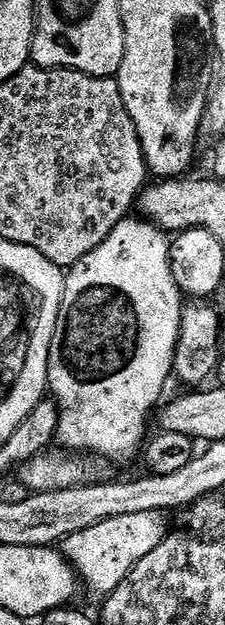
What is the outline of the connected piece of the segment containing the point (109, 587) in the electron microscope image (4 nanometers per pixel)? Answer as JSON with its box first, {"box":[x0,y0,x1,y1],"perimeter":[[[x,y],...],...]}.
{"box":[59,511,168,595],"perimeter":[[[162,511],[133,513],[124,517],[109,518],[62,540],[59,550],[80,575],[82,582],[102,595],[111,594],[129,575],[139,561],[168,538],[166,514]]]}

